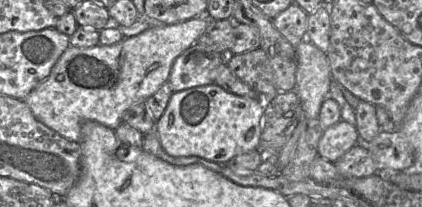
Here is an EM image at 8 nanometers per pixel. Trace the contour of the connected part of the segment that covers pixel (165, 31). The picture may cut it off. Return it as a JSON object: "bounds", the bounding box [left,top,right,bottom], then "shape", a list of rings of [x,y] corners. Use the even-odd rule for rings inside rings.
{"bounds":[23,16,216,143],"shape":[[[201,16],[175,24],[159,24],[136,36],[124,37],[120,42],[109,46],[98,44],[90,48],[78,48],[70,45],[53,66],[49,77],[23,101],[40,122],[70,141],[80,143],[82,125],[86,121],[95,121],[116,130],[123,122],[124,113],[131,106],[146,101],[168,81],[175,59],[198,43],[210,21],[216,20]]]}

